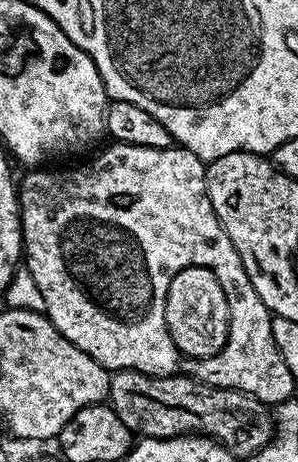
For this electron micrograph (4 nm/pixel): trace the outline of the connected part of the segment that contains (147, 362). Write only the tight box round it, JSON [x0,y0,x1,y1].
[19,144,274,374]

